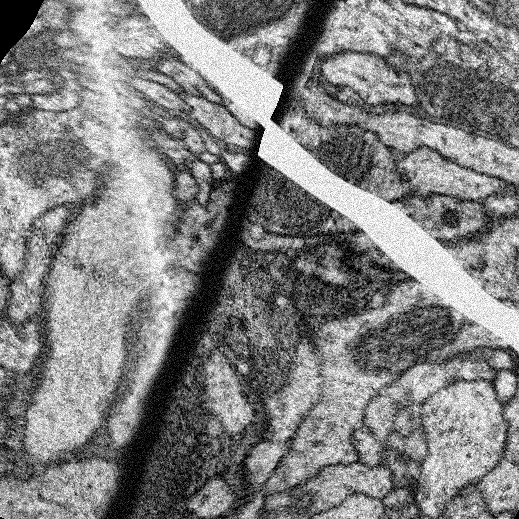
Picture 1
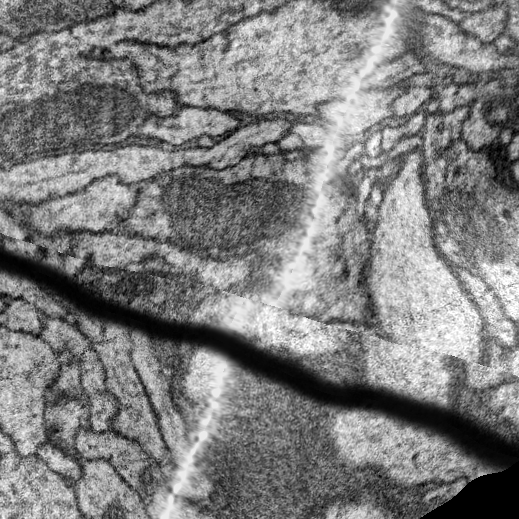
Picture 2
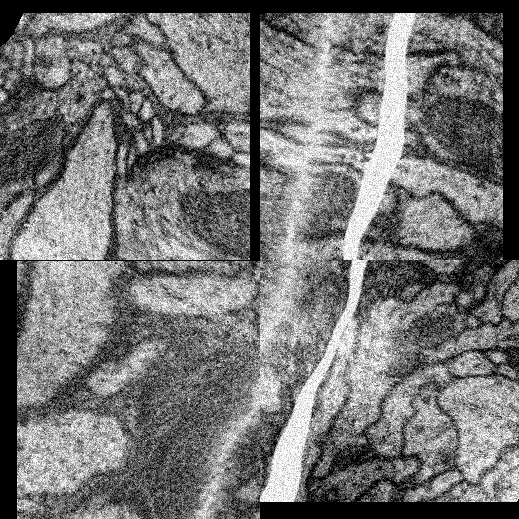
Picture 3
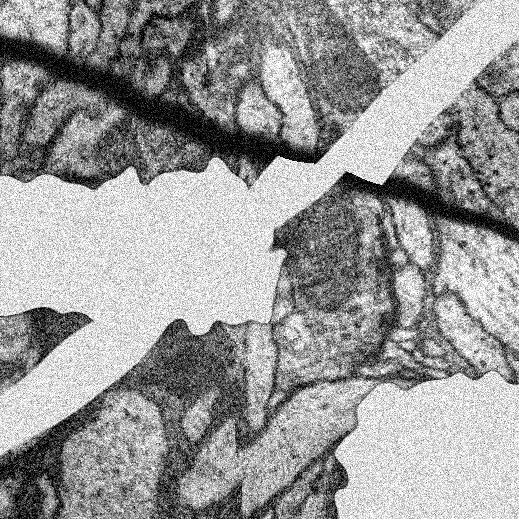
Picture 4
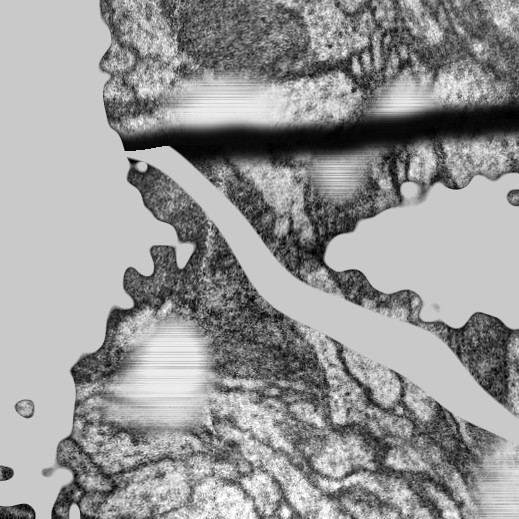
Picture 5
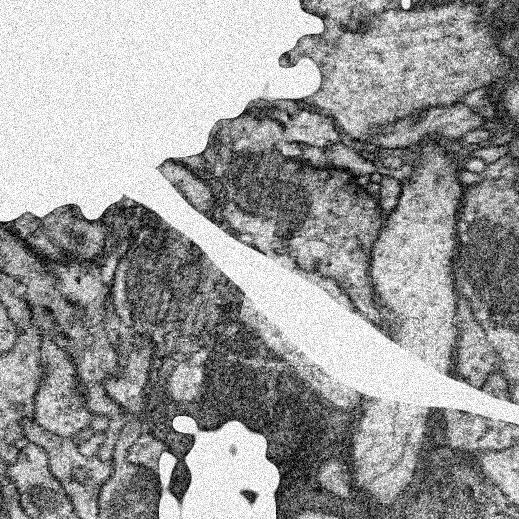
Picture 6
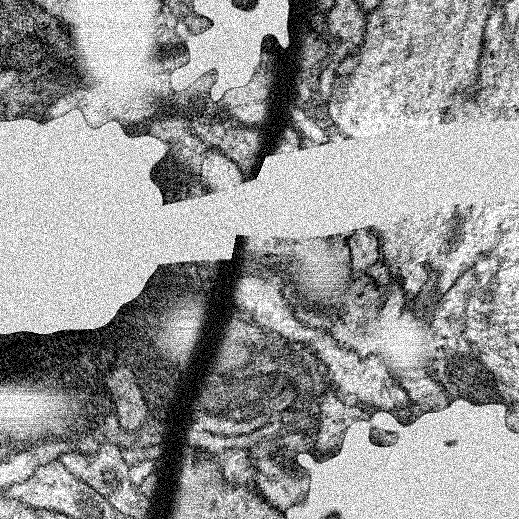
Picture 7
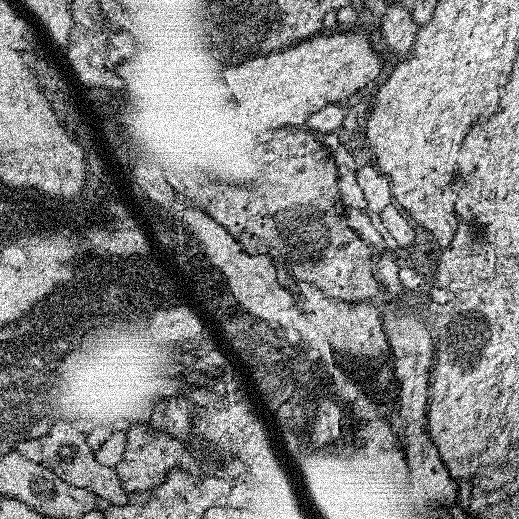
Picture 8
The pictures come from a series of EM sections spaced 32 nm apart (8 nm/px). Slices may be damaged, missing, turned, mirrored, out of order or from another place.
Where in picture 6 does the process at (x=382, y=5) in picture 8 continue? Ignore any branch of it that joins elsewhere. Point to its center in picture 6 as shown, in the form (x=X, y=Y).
(x=477, y=136)

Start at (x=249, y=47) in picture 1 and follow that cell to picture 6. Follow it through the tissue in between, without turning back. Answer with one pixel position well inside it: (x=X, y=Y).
(x=399, y=60)

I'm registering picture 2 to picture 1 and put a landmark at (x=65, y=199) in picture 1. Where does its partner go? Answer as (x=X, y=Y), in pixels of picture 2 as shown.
(x=457, y=261)

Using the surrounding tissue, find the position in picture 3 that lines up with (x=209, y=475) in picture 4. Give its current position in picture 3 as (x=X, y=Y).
(x=43, y=363)

